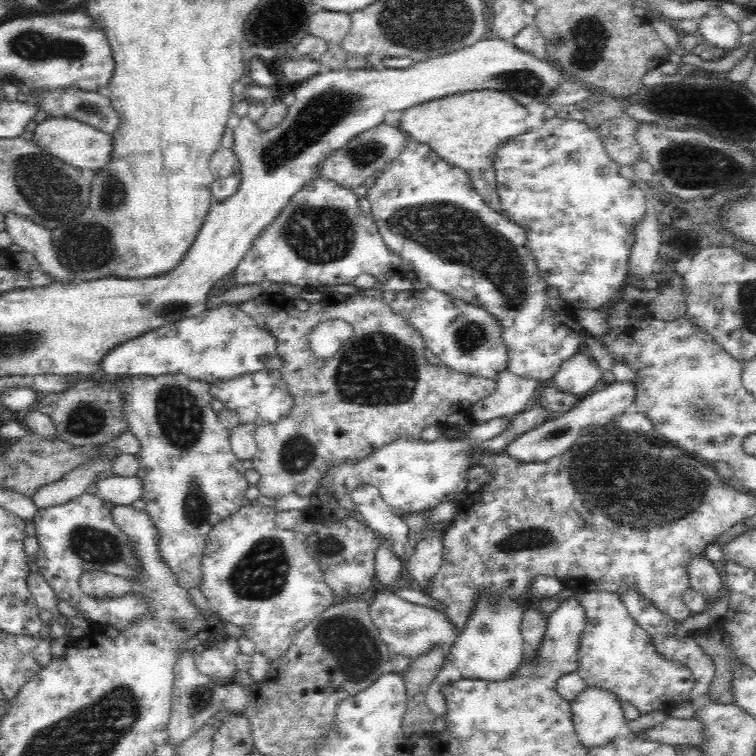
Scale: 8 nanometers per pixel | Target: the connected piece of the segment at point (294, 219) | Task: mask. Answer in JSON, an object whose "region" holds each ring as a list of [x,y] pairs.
{"region":[[[318,176],[306,181],[288,199],[278,216],[274,216],[274,220],[262,228],[262,232],[250,244],[250,250],[236,265],[233,270],[236,287],[270,281],[277,285],[291,284],[304,290],[317,290],[320,286],[354,285],[355,279],[361,274],[375,276],[377,284],[388,281],[396,274],[401,275],[400,259],[386,248],[373,218],[362,215],[358,200],[353,190],[324,177]]]}

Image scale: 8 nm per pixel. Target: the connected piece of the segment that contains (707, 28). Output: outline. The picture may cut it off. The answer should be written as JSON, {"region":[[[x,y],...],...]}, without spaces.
{"region":[[[723,12],[719,15],[702,15],[696,20],[696,30],[694,35],[703,39],[708,47],[718,48],[736,48],[738,47],[738,38],[741,35],[738,32],[736,23],[726,17]]]}

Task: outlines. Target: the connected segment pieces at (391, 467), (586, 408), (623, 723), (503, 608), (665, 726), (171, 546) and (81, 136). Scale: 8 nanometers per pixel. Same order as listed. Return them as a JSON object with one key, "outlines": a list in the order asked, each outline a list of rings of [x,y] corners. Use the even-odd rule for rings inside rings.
{"outlines":[[[[510,417],[493,418],[481,425],[472,425],[465,438],[441,435],[437,440],[425,442],[402,436],[392,444],[378,448],[374,454],[358,464],[340,464],[330,468],[321,481],[328,492],[332,491],[337,501],[348,512],[355,510],[351,493],[359,486],[374,485],[380,497],[398,516],[424,509],[432,509],[440,503],[456,501],[467,487],[466,471],[474,466],[468,461],[468,452],[478,447],[479,442],[507,434],[512,426]]],[[[612,381],[603,390],[587,394],[570,412],[559,414],[538,428],[531,428],[522,434],[518,434],[512,440],[508,440],[503,448],[503,454],[524,464],[530,462],[548,462],[551,458],[564,454],[577,438],[584,434],[585,430],[590,430],[588,426],[616,420],[618,414],[632,409],[636,398],[636,385],[633,381]]],[[[585,688],[569,704],[574,733],[576,733],[579,743],[588,750],[610,744],[626,730],[628,723],[618,705],[618,697],[604,688]]],[[[480,596],[470,620],[462,628],[456,644],[446,654],[442,668],[426,689],[426,707],[435,719],[447,720],[447,707],[442,697],[441,686],[458,679],[504,682],[510,680],[523,662],[523,636],[521,633],[524,611],[516,600]]],[[[669,717],[658,726],[646,728],[634,736],[642,739],[642,741],[669,744],[673,747],[683,744],[700,746],[704,740],[702,725],[692,718],[682,720],[682,718]]],[[[122,373],[112,379],[115,383],[115,387],[119,394],[121,394],[123,417],[127,426],[127,429],[134,434],[138,439],[140,448],[138,451],[139,467],[136,471],[136,476],[142,481],[142,498],[146,502],[146,506],[143,509],[150,515],[150,519],[154,521],[156,529],[158,529],[158,547],[160,547],[160,553],[162,553],[162,559],[166,560],[166,563],[172,567],[172,571],[178,575],[178,583],[188,589],[190,587],[199,586],[201,579],[201,558],[205,547],[206,539],[209,532],[223,520],[229,519],[230,516],[236,514],[238,509],[242,507],[242,500],[245,499],[246,490],[249,486],[248,481],[245,479],[245,469],[242,467],[241,460],[234,456],[229,445],[229,434],[234,426],[238,425],[235,414],[224,410],[218,414],[214,413],[210,409],[210,403],[212,398],[209,395],[208,383],[192,380],[184,375],[160,375],[160,376],[134,376],[126,375]]],[[[48,116],[39,122],[31,138],[42,150],[55,156],[70,166],[84,170],[98,170],[109,159],[112,150],[112,137],[110,134],[99,131],[86,123],[71,118],[58,118]]]]}

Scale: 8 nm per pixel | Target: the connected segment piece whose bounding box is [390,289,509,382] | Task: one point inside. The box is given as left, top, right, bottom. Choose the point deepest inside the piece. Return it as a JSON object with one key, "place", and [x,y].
{"place":[466,338]}

